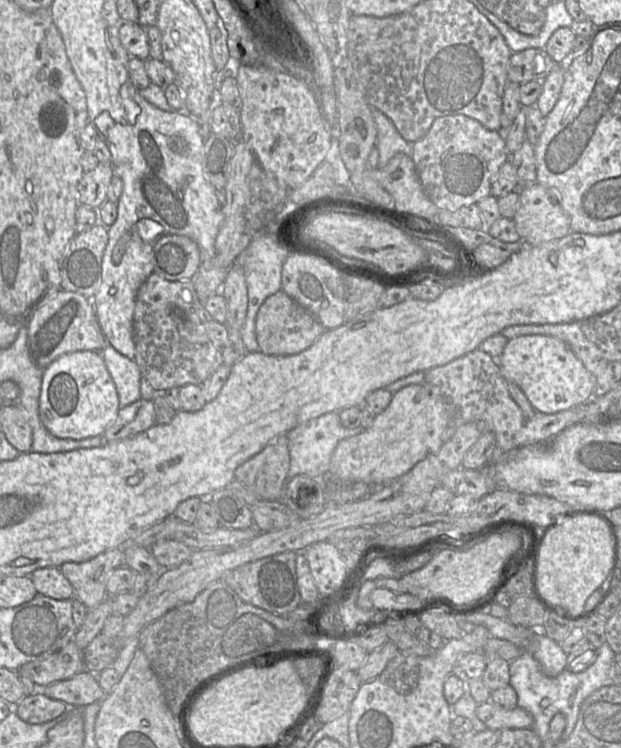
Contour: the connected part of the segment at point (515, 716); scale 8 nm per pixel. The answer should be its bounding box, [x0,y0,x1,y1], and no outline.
[476,701,534,730]

